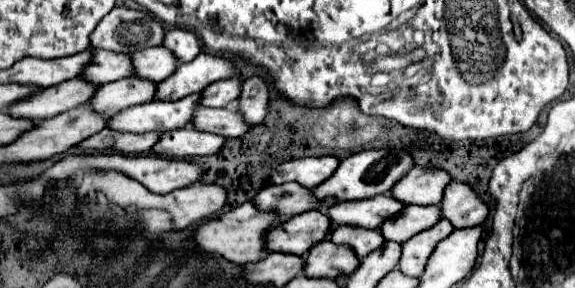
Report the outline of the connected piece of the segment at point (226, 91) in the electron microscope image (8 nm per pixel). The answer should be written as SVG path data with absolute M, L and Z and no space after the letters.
M238 77L216 81L204 89L200 105L204 105L204 107L228 107L228 103L232 103L240 97L240 91L242 91L242 83Z

